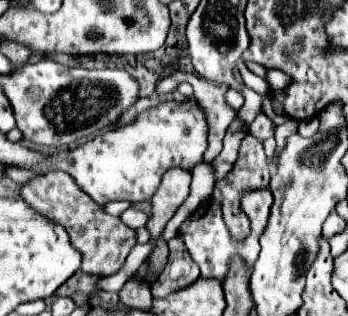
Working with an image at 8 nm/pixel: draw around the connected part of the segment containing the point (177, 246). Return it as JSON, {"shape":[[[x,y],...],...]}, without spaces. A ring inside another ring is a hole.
{"shape":[[[179,236],[171,238],[169,242],[169,260],[161,276],[153,282],[151,292],[153,298],[165,298],[171,292],[177,292],[181,288],[187,288],[199,278],[197,264],[191,260],[185,244],[179,240]]]}

